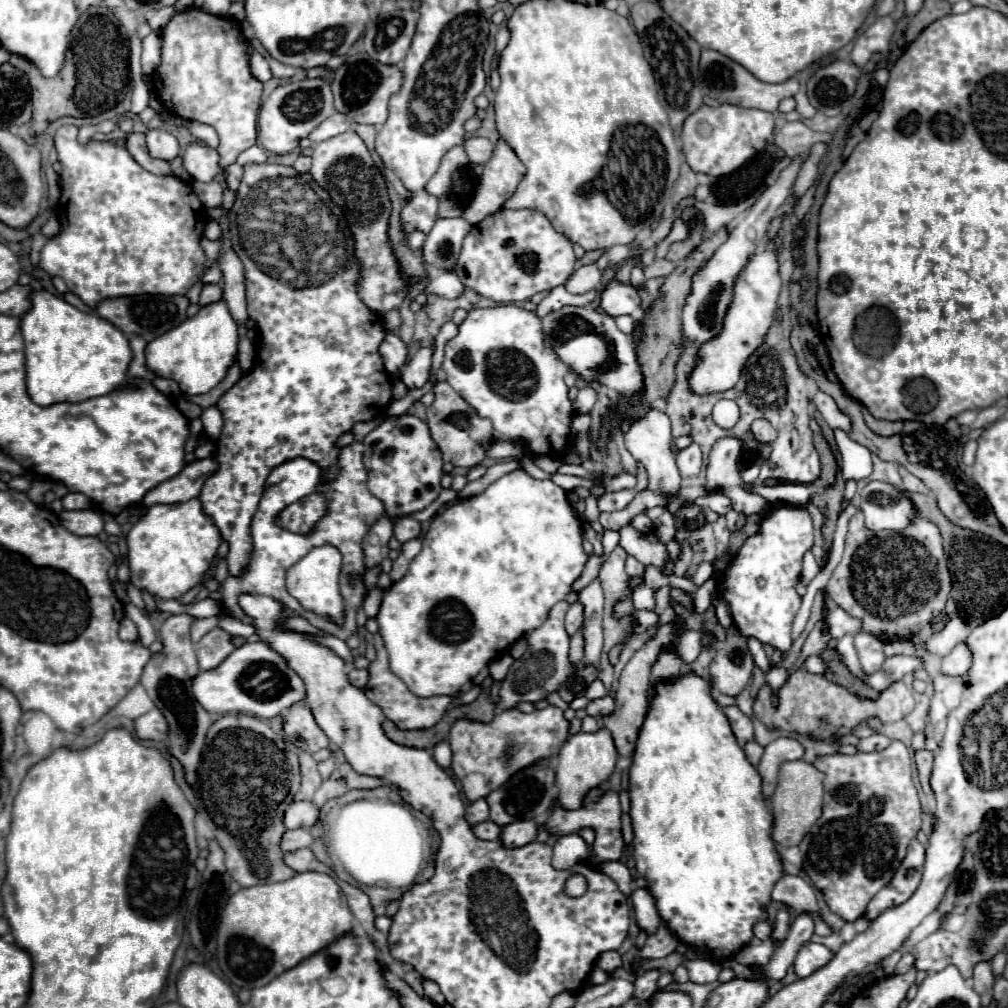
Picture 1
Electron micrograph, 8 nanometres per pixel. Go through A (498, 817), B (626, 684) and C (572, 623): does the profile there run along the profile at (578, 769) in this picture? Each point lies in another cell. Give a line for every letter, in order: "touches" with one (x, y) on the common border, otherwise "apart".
A: touches (556, 783)
B: touches (612, 739)
C: apart

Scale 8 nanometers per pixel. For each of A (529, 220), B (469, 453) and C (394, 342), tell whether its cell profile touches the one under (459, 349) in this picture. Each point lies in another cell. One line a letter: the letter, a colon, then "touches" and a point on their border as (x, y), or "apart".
A: touches (510, 302)
B: touches (473, 408)
C: apart

